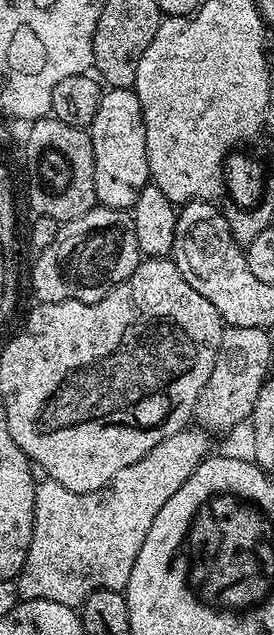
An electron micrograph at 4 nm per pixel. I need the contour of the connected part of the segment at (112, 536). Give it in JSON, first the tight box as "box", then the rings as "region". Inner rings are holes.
{"box":[17,427,212,607],"region":[[[199,427],[177,431],[177,435],[157,443],[153,451],[137,459],[137,463],[125,467],[125,471],[117,471],[103,489],[92,493],[74,493],[56,481],[40,480],[35,486],[33,539],[17,578],[20,598],[25,601],[49,599],[53,603],[79,607],[89,595],[93,595],[93,591],[126,590],[129,575],[133,575],[133,563],[137,563],[137,551],[141,551],[141,543],[145,543],[145,535],[149,535],[153,519],[157,519],[157,511],[173,499],[177,487],[181,487],[181,483],[185,483],[185,479],[189,479],[189,475],[193,475],[193,471],[197,471],[199,464],[212,452],[210,440],[212,438]]]}

